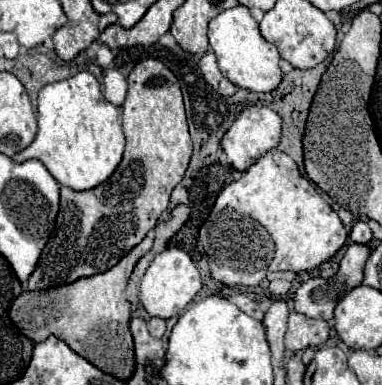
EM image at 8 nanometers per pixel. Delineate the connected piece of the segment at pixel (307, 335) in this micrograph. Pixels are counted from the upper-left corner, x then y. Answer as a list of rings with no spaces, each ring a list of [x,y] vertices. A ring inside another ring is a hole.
[[[289,313],[285,349],[297,353],[307,347],[319,347],[329,339],[329,325],[323,319],[311,319],[301,313]]]

